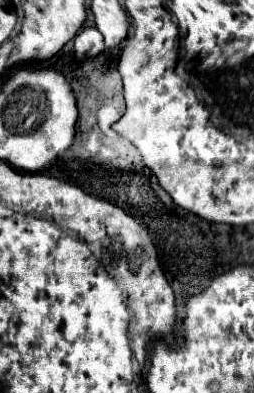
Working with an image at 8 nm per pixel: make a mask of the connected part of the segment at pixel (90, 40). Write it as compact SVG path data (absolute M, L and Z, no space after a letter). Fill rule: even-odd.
M83 28L77 36L75 36L75 58L77 60L85 60L85 58L93 58L99 52L103 52L103 36L97 28Z

